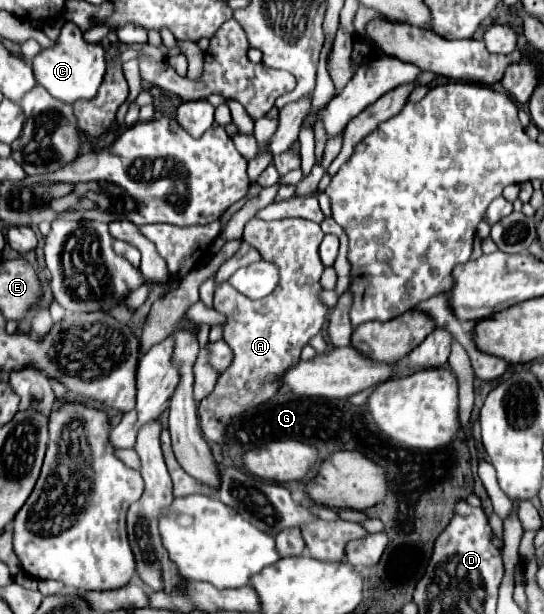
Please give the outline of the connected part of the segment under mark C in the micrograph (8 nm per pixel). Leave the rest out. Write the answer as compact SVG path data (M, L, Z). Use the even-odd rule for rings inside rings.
M67 21L61 27L61 33L55 41L53 47L41 49L33 59L31 59L31 67L35 73L35 79L39 85L43 85L49 93L53 93L53 97L61 99L63 103L75 103L79 99L93 99L97 95L97 89L103 81L105 75L105 57L103 57L103 47L101 45L93 45L87 43L83 39L81 29Z

